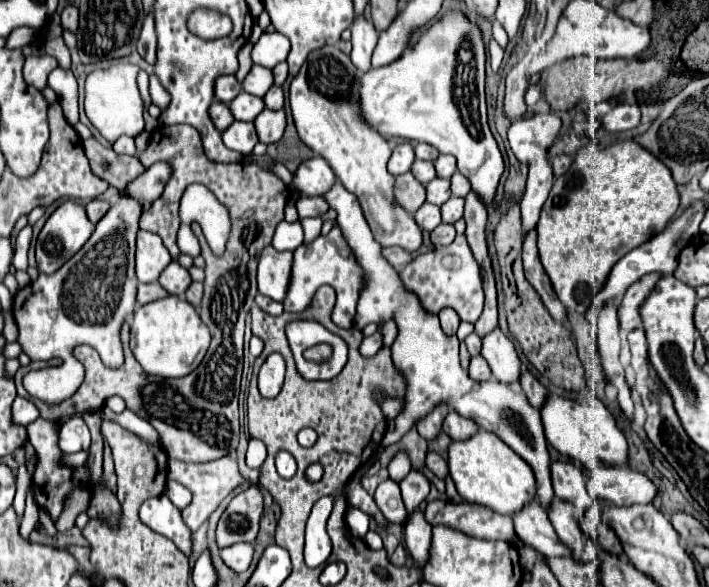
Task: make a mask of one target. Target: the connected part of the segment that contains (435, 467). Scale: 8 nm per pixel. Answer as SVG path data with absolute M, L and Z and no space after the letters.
M433 450L427 452L427 468L431 472L435 472L439 478L445 478L447 476L447 462Z

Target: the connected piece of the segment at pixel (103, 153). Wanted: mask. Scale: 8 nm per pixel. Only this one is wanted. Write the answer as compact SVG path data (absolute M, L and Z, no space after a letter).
M95 138L85 140L83 148L93 172L119 190L125 190L129 182L133 182L137 176L145 172L145 166L139 162L137 156L115 154L113 148L101 146Z

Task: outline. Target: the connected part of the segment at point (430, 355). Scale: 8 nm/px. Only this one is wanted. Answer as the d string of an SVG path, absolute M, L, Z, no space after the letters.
M337 182L323 198L329 202L333 210L337 210L337 224L341 226L343 236L351 246L351 250L355 252L355 260L359 260L359 266L363 270L363 290L357 304L355 326L363 328L371 322L381 324L389 320L397 324L397 338L391 346L391 356L399 374L407 378L407 394L405 394L405 406L401 414L395 418L397 428L395 432L387 432L383 436L383 446L399 442L403 434L407 434L423 416L429 414L429 410L433 410L443 402L463 418L473 420L479 428L499 436L511 450L515 450L533 468L537 480L537 498L547 508L549 502L553 500L553 488L549 476L547 440L543 434L539 410L535 410L527 402L527 396L519 390L519 386L507 386L507 382L495 382L495 380L475 382L461 366L459 338L443 334L443 328L439 326L439 316L427 314L427 310L423 310L419 298L415 298L415 294L411 294L411 290L407 290L399 282L399 272L383 258L381 254L383 246L375 242L357 198L351 192L347 192L341 182Z

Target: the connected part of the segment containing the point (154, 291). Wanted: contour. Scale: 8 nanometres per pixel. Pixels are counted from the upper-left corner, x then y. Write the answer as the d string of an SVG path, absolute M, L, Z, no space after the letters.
M155 282L155 284L139 284L139 290L137 290L137 304L143 306L143 304L149 304L149 302L167 298L167 296L169 296L169 294L159 286L159 282Z

